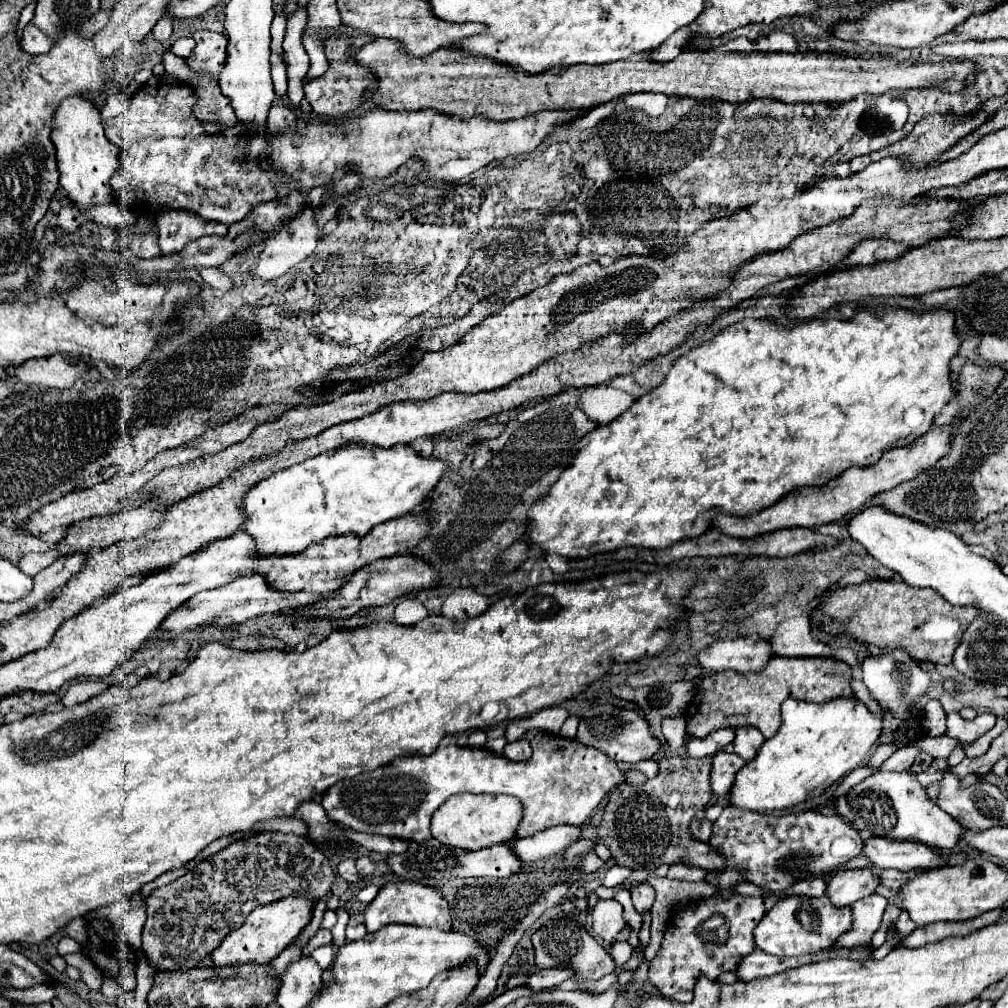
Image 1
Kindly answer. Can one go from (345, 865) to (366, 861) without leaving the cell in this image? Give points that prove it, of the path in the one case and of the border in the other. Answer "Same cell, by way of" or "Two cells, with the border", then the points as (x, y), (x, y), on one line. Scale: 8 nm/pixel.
Two cells, with the border (356, 860), (357, 870), (360, 872), (360, 875), (362, 875), (362, 877), (366, 878)

